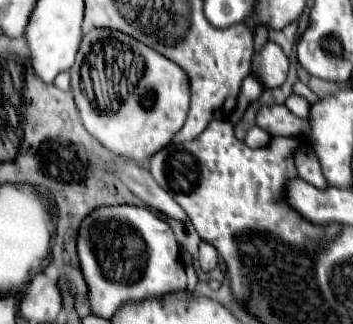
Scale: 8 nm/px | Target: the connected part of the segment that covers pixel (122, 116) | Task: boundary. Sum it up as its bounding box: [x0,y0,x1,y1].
[69,28,189,164]

